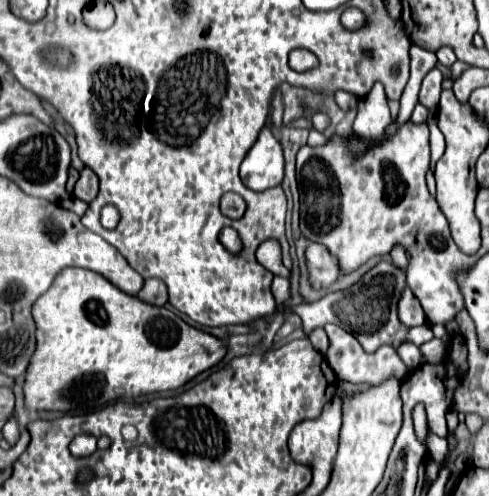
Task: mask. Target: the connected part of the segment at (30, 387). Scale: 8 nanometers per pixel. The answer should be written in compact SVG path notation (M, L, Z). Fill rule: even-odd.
M64 268L52 286L32 304L36 324L36 350L24 378L24 404L28 410L48 412L90 412L120 398L166 392L184 386L200 372L212 368L226 354L226 346L198 328L188 326L174 312L124 294L106 278L84 268Z

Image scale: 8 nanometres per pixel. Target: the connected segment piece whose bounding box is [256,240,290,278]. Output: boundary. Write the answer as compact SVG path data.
M266 240L258 246L256 250L256 260L258 264L262 264L266 270L270 270L272 274L280 274L284 278L288 278L288 268L282 266L282 258L280 258L280 244L276 240Z

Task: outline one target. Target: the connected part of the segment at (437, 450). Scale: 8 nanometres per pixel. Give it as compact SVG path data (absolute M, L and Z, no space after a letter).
M428 433L426 442L430 457L438 463L444 462L448 454L447 439Z

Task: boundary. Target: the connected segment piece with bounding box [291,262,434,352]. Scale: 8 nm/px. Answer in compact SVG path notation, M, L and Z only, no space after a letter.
M380 262L352 288L326 294L322 300L318 300L314 304L291 306L291 311L302 318L302 330L306 336L314 328L322 328L324 324L334 322L334 324L342 326L344 330L348 330L350 334L354 334L358 338L358 342L362 344L362 348L368 352L380 348L380 344L390 344L396 348L402 340L410 340L414 344L424 344L434 338L432 328L428 324L416 326L416 328L404 328L398 322L396 304L398 304L398 298L400 298L400 292L404 286L406 286L406 272L402 272L400 268L396 268L390 262Z

